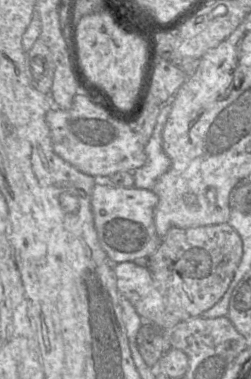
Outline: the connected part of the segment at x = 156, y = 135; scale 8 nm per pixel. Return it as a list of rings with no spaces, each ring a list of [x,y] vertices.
[[[163,104],[151,137],[144,147],[147,156],[146,163],[133,172],[134,185],[137,188],[152,190],[159,177],[171,166],[171,160],[162,146],[162,132],[170,112],[171,104]]]

